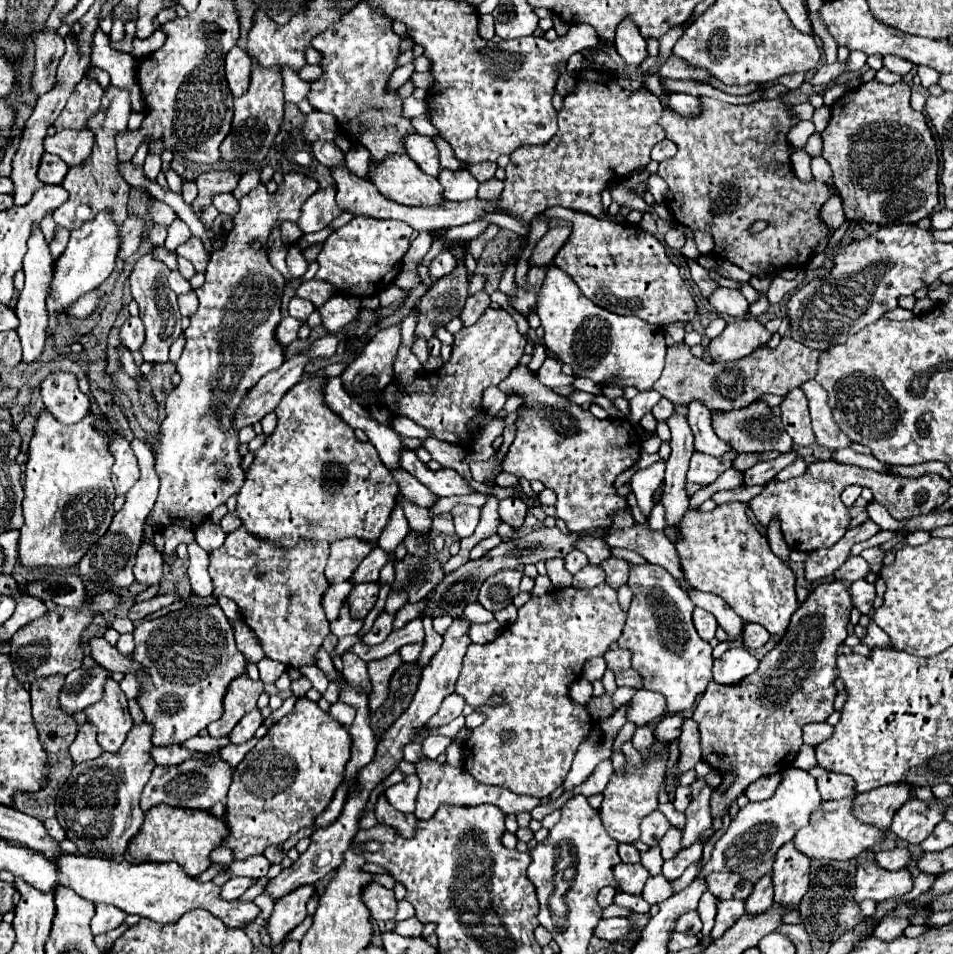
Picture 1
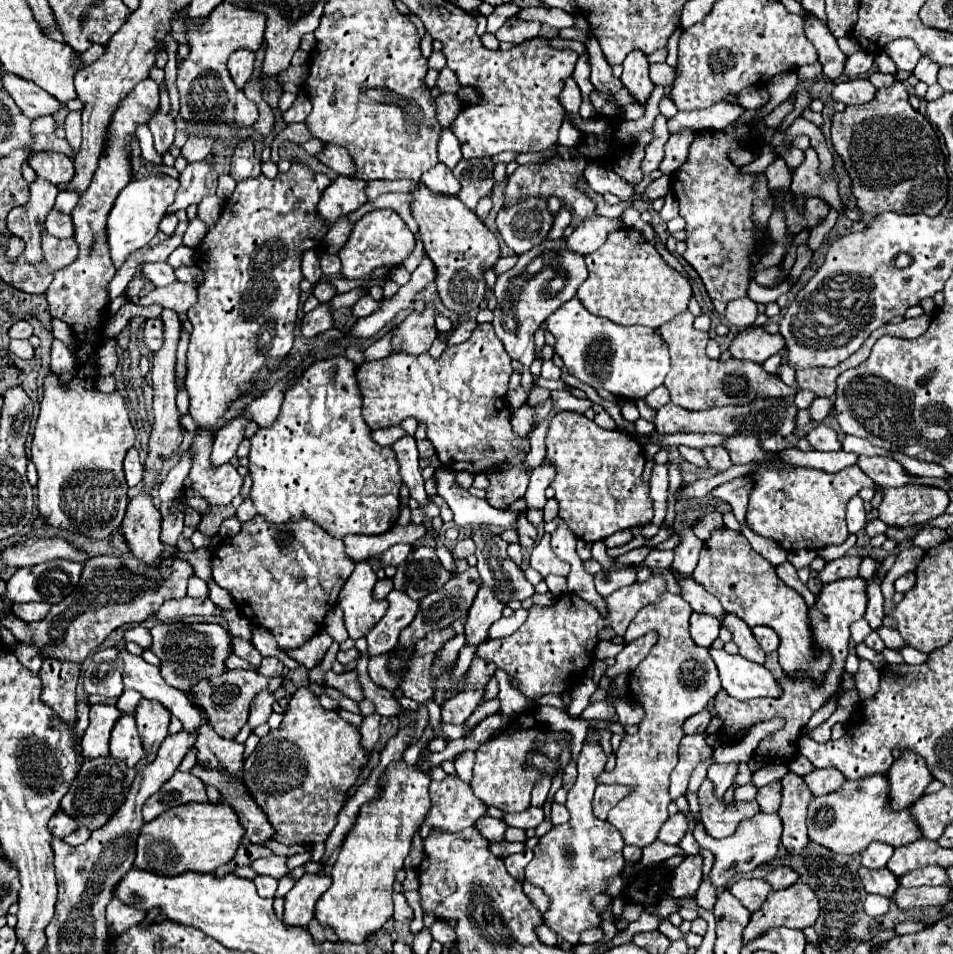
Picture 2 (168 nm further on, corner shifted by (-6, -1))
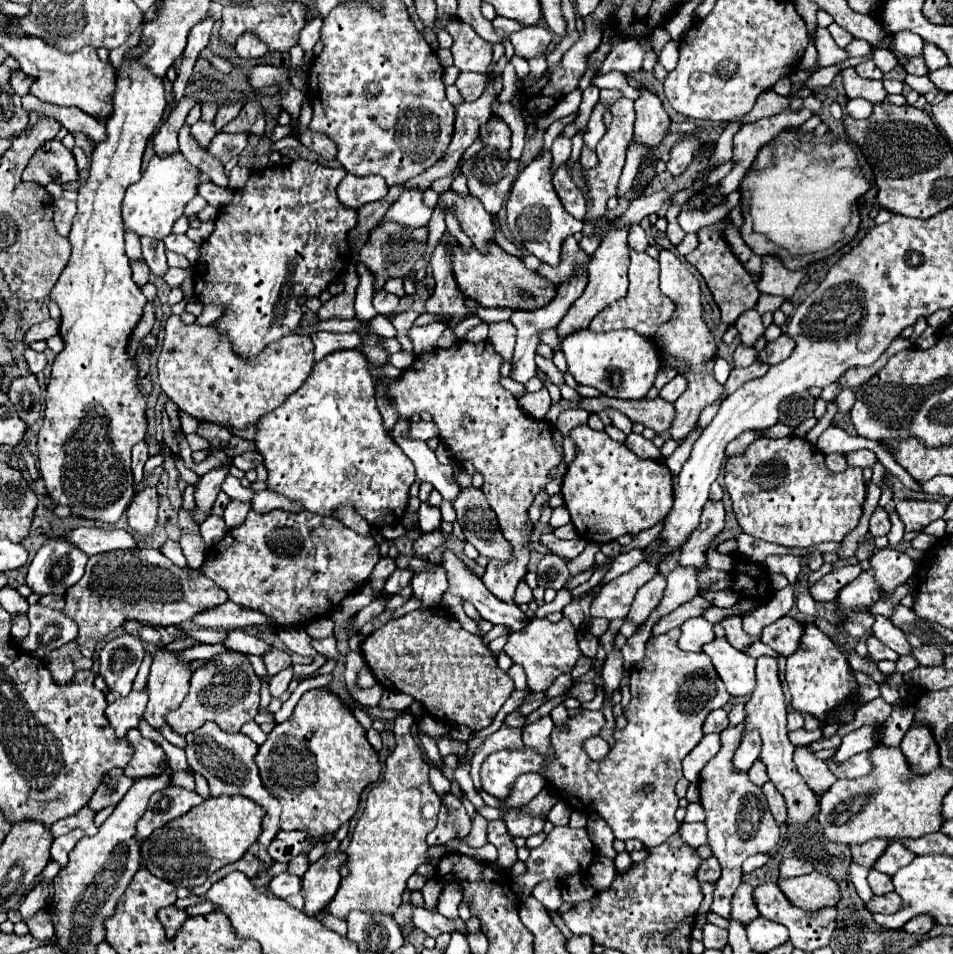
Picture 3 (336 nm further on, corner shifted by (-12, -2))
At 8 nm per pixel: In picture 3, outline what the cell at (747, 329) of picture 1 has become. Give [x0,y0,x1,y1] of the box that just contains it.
[758,334,796,366]

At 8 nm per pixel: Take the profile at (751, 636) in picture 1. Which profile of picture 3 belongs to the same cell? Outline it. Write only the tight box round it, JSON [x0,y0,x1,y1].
[762,616,804,656]

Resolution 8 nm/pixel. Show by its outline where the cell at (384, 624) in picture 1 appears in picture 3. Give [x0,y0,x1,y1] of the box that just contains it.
[412,564,448,608]

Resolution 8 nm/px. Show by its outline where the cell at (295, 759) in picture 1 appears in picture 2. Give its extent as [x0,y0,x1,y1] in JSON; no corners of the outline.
[244,687,368,845]

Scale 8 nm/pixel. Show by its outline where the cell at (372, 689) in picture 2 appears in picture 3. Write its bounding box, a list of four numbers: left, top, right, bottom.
[328,714,442,918]

